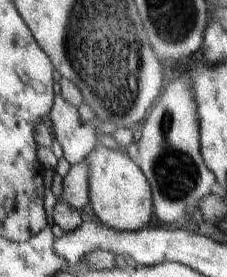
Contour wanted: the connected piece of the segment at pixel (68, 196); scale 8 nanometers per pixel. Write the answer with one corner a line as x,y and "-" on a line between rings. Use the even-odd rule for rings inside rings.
86,160
70,166
69,172
63,177
63,191
58,202
66,203
76,209
82,211
88,203
90,203
90,194
88,191
88,179
90,177
90,169

